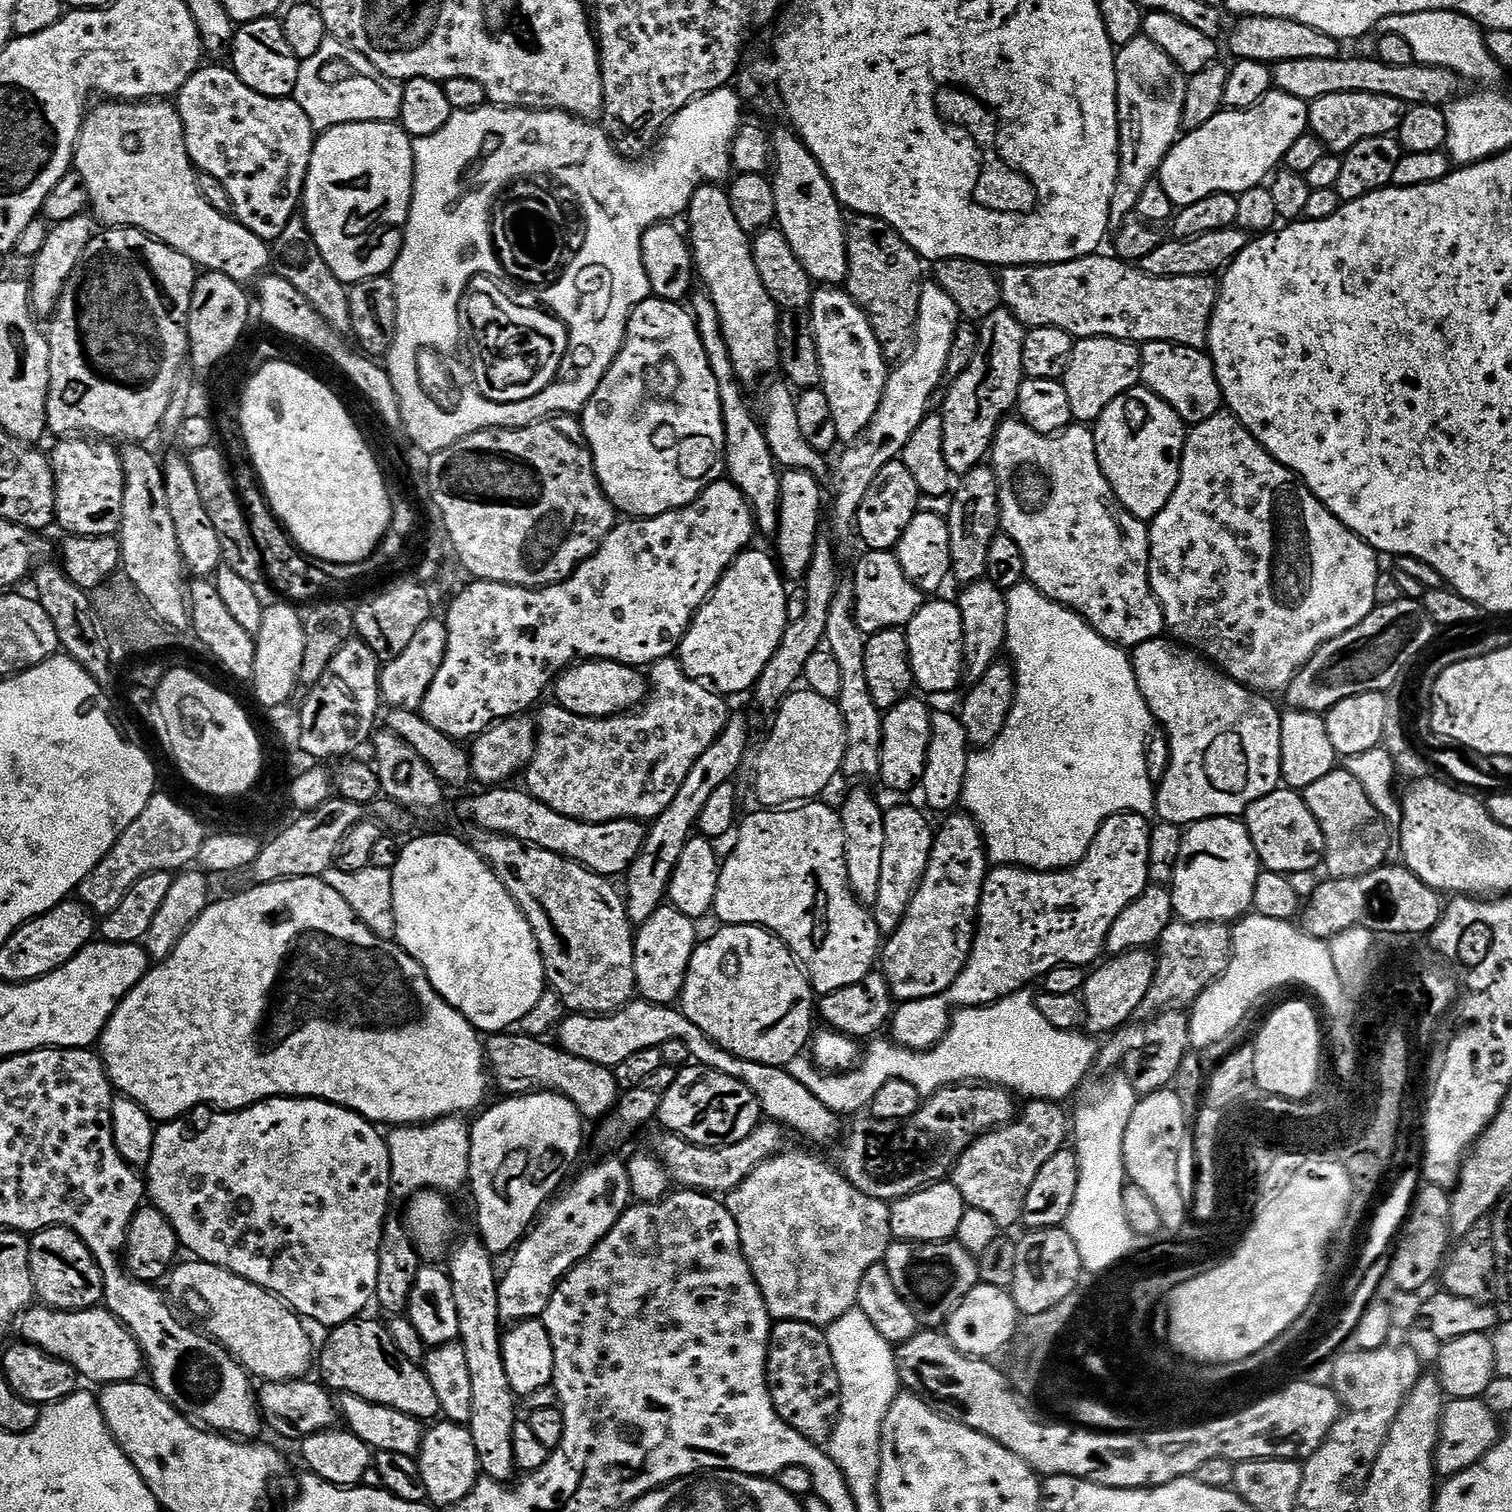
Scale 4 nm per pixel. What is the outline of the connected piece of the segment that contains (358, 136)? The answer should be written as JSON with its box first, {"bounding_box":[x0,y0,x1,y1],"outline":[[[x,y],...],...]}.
{"bounding_box":[302,122,414,286],"outline":[[[396,122],[343,124],[316,137],[304,183],[302,219],[308,223],[310,234],[318,246],[318,254],[326,258],[326,266],[330,266],[330,270],[345,286],[357,284],[366,278],[389,275],[396,265],[414,190],[412,142],[413,137]]]}

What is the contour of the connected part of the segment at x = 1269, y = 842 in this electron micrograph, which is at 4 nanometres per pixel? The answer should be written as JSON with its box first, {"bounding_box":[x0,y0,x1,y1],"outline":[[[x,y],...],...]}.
{"bounding_box":[1246,786,1324,872],"outline":[[[1287,786],[1258,798],[1246,813],[1248,833],[1254,842],[1256,856],[1270,872],[1316,872],[1324,863],[1324,835],[1314,822],[1303,795]]]}

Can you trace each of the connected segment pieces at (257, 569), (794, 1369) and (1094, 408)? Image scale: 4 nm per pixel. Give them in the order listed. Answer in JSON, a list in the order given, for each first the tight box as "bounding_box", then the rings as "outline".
[{"bounding_box":[187,443,274,606],"outline":[[[215,443],[202,446],[202,450],[187,453],[190,474],[194,474],[194,483],[198,486],[198,495],[206,505],[206,514],[218,533],[218,543],[222,546],[219,559],[230,570],[236,571],[250,586],[254,586],[254,594],[258,594],[258,602],[265,606],[273,603],[274,592],[266,579],[264,559],[258,550],[258,542],[254,542],[254,534],[250,534],[248,517],[240,503],[240,494],[236,491],[234,472],[228,469],[228,460],[224,452]]]},{"bounding_box":[766,1320,840,1445],"outline":[[[797,1320],[775,1321],[768,1339],[766,1378],[778,1418],[811,1444],[827,1445],[840,1419],[840,1383],[825,1329]]]},{"bounding_box":[1062,336,1141,426],"outline":[[[1109,336],[1077,339],[1072,345],[1070,366],[1066,366],[1066,374],[1062,377],[1066,398],[1070,398],[1073,421],[1089,426],[1095,425],[1106,406],[1114,402],[1114,398],[1126,394],[1126,390],[1140,384],[1141,370],[1139,343]]]}]

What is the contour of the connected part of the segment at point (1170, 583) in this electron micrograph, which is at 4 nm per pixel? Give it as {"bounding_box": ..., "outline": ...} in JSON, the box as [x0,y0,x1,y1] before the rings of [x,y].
{"bounding_box":[1148,410,1382,694],"outline":[[[1222,410],[1218,414],[1214,414],[1214,418],[1206,418],[1206,422],[1195,425],[1195,427],[1187,433],[1184,442],[1182,462],[1180,463],[1178,486],[1174,490],[1170,502],[1166,502],[1166,506],[1163,510],[1150,521],[1150,527],[1148,529],[1148,581],[1152,587],[1152,592],[1156,596],[1156,601],[1159,602],[1164,611],[1164,623],[1167,631],[1171,633],[1179,643],[1199,652],[1205,660],[1215,664],[1216,667],[1230,677],[1231,680],[1236,680],[1238,683],[1244,685],[1245,688],[1250,688],[1253,692],[1259,692],[1261,694],[1273,694],[1272,692],[1283,693],[1285,689],[1287,689],[1290,681],[1294,678],[1296,671],[1302,668],[1304,663],[1306,663],[1323,644],[1330,642],[1334,638],[1338,638],[1338,634],[1346,634],[1346,630],[1354,630],[1354,626],[1358,626],[1358,622],[1362,622],[1362,618],[1366,618],[1372,613],[1373,608],[1377,607],[1376,599],[1374,598],[1374,582],[1378,582],[1378,574],[1382,571],[1382,564],[1379,564],[1376,559],[1378,559],[1376,549],[1370,547],[1361,536],[1349,530],[1338,518],[1334,518],[1334,514],[1330,514],[1330,510],[1326,510],[1326,506],[1322,506],[1320,499],[1302,483],[1300,478],[1295,476],[1286,466],[1282,466],[1282,462],[1275,460],[1272,455],[1256,441],[1254,434],[1250,434],[1250,430],[1246,430],[1246,426],[1242,426],[1242,422],[1238,422],[1236,415],[1227,410]]]}

